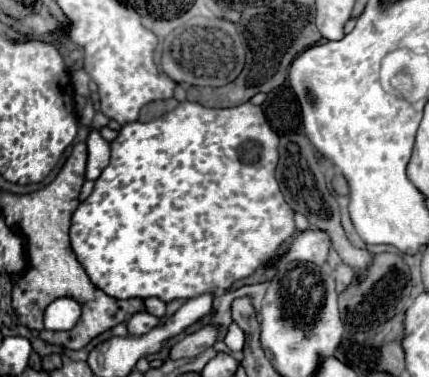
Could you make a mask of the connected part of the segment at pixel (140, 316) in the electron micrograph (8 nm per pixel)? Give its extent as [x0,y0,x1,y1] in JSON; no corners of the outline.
[127,312,159,336]

